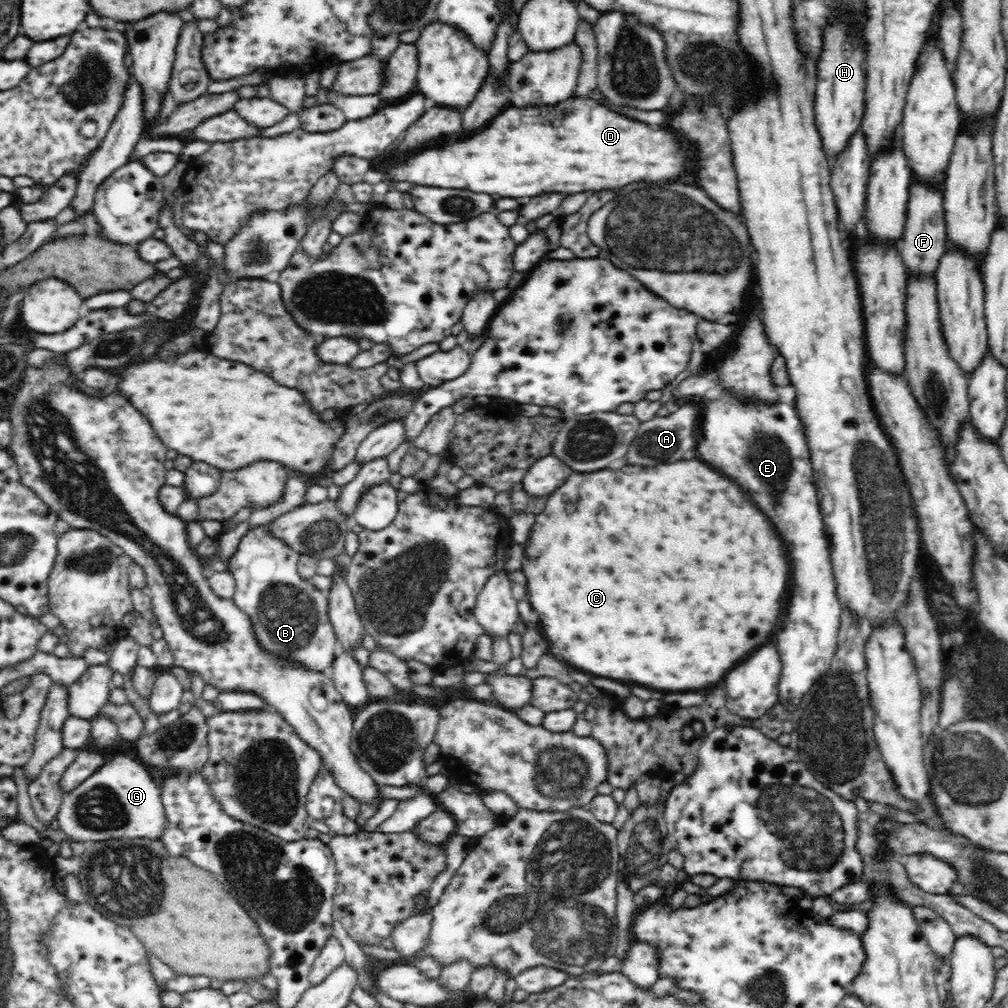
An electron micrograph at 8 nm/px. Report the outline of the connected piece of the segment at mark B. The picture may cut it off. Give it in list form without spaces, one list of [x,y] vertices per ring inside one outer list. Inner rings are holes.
[[[263,524],[248,532],[241,538],[236,552],[229,558],[229,570],[235,579],[234,605],[250,616],[252,631],[256,641],[270,654],[285,658],[290,662],[299,662],[308,670],[330,673],[330,668],[339,650],[336,634],[328,616],[329,592],[317,590],[309,580],[304,580],[298,573],[300,553],[290,548],[286,542],[276,537],[270,524]]]

